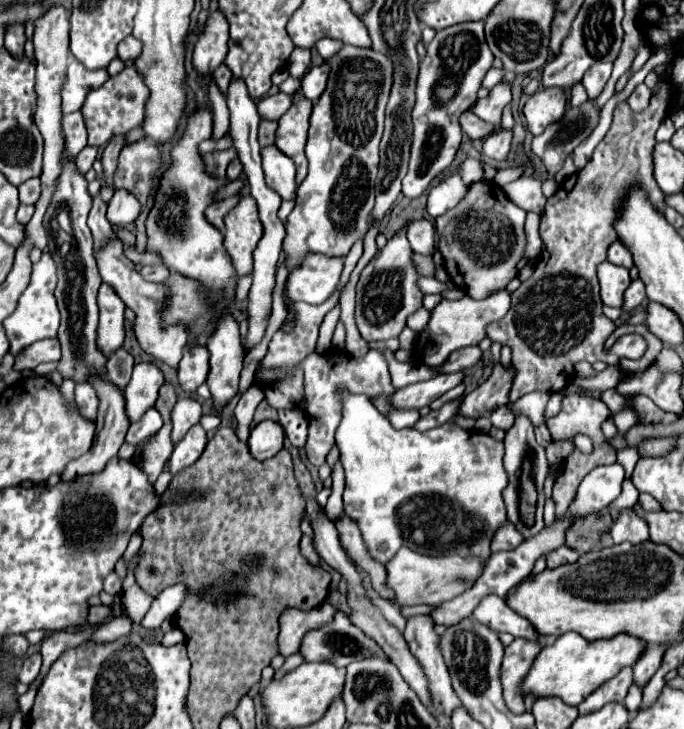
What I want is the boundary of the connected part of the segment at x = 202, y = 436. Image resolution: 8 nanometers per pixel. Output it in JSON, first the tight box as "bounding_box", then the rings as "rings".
{"bounding_box":[168,425,206,475],"rings":[[[196,425],[176,443],[174,453],[170,455],[170,461],[168,461],[168,471],[176,475],[178,471],[194,463],[202,455],[204,447],[206,447],[206,431],[200,425]]]}

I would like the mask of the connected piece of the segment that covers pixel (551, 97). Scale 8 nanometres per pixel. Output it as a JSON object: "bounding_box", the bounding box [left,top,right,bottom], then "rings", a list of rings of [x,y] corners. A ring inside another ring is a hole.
{"bounding_box":[524,87,566,135],"rings":[[[540,87],[524,105],[524,117],[528,121],[528,131],[532,135],[540,135],[548,125],[562,119],[566,109],[566,95],[564,91],[544,89]]]}

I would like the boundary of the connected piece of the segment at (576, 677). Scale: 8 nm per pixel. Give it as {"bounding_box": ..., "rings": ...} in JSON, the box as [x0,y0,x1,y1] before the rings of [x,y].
{"bounding_box":[522,633,646,705],"rings":[[[564,633],[552,645],[546,645],[540,651],[536,663],[532,665],[532,671],[528,673],[528,679],[524,679],[522,693],[532,693],[534,697],[552,695],[560,697],[568,705],[580,705],[602,683],[616,677],[622,667],[634,667],[634,663],[642,657],[644,649],[646,643],[642,639],[626,633],[592,643],[580,639],[580,635],[576,633]]]}

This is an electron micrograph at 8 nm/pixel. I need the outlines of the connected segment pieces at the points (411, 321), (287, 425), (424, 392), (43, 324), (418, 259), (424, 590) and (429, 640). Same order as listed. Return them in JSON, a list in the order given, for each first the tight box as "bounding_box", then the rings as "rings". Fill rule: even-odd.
[{"bounding_box":[406,307,430,331],"rings":[[[420,307],[416,313],[412,313],[412,315],[408,315],[408,321],[406,321],[406,327],[410,327],[412,331],[420,331],[426,323],[428,323],[428,315],[430,315],[430,311],[426,311],[424,307]]]},{"bounding_box":[278,409,308,447],"rings":[[[282,409],[278,411],[280,415],[280,425],[284,427],[290,443],[294,447],[304,447],[306,437],[308,437],[308,417],[304,415],[304,411],[296,411],[296,409]]]},{"bounding_box":[390,373,462,409],"rings":[[[442,373],[430,381],[406,385],[402,389],[396,389],[390,403],[394,409],[422,409],[442,393],[456,387],[462,381],[462,377],[462,373]]]},{"bounding_box":[4,253,60,357],"rings":[[[44,253],[42,259],[32,265],[30,285],[26,287],[26,291],[18,299],[16,311],[4,321],[6,337],[10,341],[10,353],[14,357],[18,357],[34,341],[40,341],[40,339],[48,339],[48,337],[56,337],[58,335],[60,313],[58,313],[58,307],[56,307],[54,289],[56,289],[56,265],[54,265],[52,255],[50,253]]]},{"bounding_box":[412,253,434,277],"rings":[[[412,253],[413,262],[421,276],[434,277],[434,262],[431,256]]]},{"bounding_box":[386,547,484,605],"rings":[[[402,547],[396,557],[386,563],[388,569],[388,585],[396,593],[398,605],[442,605],[444,601],[454,599],[468,591],[484,571],[484,559],[480,557],[460,557],[460,555],[444,555],[444,557],[426,557],[416,551]]]},{"bounding_box":[404,615,460,713],"rings":[[[428,615],[408,617],[404,639],[428,675],[432,695],[440,699],[440,707],[444,707],[444,711],[452,713],[452,709],[460,705],[460,699],[456,699],[456,693],[450,685],[450,673],[440,651],[440,637],[434,631],[434,621]]]}]

